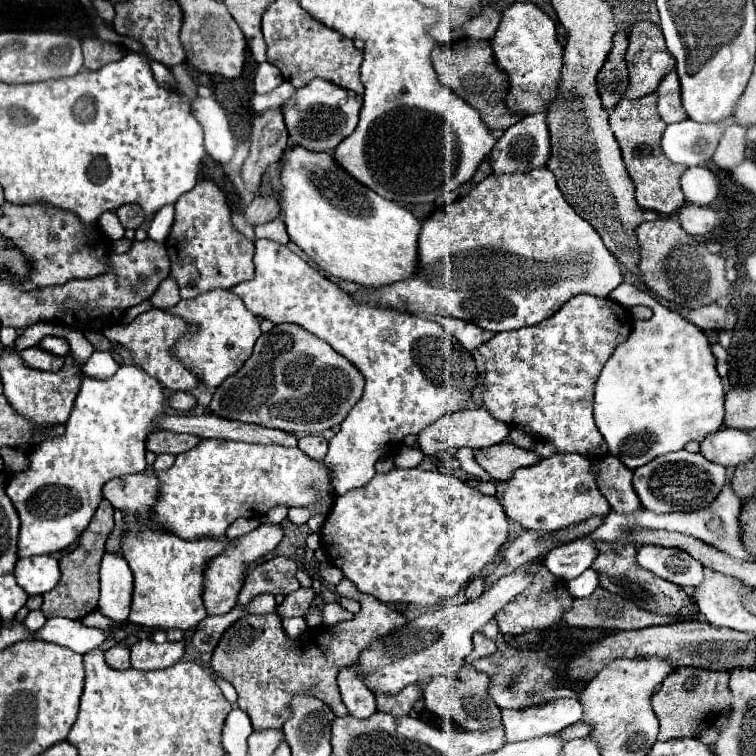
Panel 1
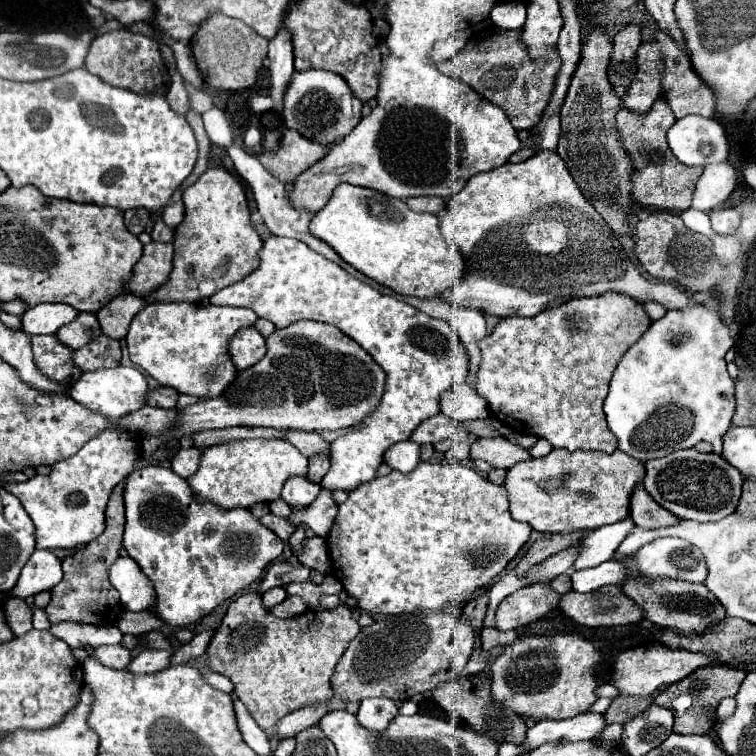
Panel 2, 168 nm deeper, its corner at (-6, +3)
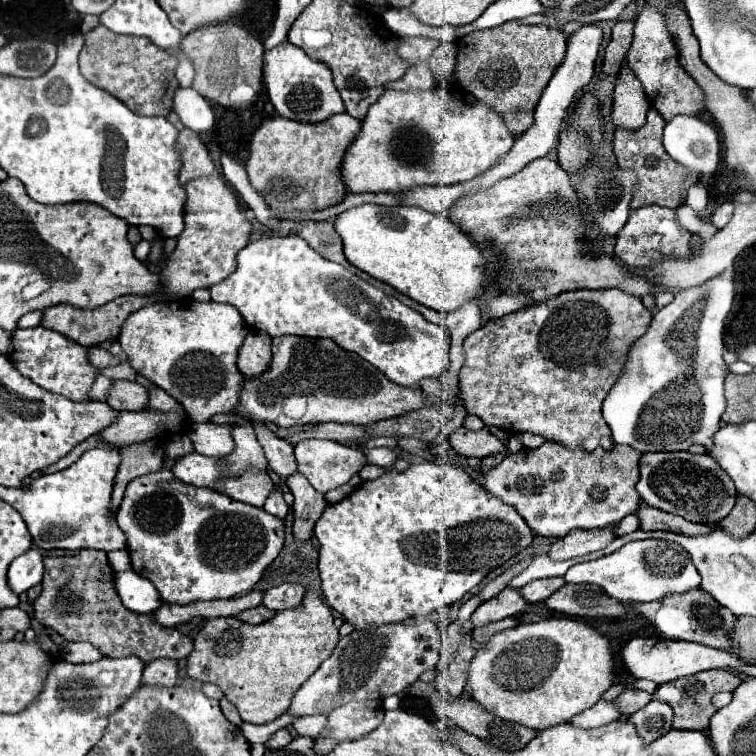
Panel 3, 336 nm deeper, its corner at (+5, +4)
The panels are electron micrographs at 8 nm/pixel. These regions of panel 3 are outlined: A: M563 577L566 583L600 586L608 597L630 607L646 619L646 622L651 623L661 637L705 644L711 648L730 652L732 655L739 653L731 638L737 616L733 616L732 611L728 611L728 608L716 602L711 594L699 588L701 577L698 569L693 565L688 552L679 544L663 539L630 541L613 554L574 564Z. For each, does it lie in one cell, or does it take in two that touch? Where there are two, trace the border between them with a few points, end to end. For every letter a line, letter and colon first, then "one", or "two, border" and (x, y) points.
A: two, border (698, 587), (689, 589), (681, 594), (668, 594), (659, 599), (633, 602), (627, 606)

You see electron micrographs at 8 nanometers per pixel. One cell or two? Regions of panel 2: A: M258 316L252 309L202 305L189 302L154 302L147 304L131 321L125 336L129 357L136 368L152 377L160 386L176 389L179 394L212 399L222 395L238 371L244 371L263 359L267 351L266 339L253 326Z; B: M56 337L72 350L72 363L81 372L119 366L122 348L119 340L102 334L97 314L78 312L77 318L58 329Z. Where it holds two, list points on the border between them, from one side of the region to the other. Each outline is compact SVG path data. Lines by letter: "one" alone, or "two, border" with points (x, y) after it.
A: two, border (252, 326), (241, 327), (227, 342), (230, 361), (237, 371)
B: two, border (102, 334), (87, 342), (72, 350)

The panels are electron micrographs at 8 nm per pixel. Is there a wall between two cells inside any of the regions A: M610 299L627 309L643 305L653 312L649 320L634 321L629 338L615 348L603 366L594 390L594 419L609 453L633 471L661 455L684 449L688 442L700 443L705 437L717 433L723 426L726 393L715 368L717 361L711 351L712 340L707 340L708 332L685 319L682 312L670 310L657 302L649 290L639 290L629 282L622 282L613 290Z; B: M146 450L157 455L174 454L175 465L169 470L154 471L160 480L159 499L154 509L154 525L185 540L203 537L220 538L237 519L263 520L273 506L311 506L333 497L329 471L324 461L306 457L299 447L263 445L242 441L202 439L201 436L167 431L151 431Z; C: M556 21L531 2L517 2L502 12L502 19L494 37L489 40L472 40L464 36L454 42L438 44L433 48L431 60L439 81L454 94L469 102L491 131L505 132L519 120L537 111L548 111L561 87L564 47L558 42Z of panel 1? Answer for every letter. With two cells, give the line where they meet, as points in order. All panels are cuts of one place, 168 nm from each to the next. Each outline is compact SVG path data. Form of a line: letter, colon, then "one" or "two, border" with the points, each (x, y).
A: one
B: two, border (202, 439), (197, 445), (176, 457)
C: two, border (492, 39), (491, 47), (496, 63), (508, 77), (508, 93), (505, 104), (523, 116)

